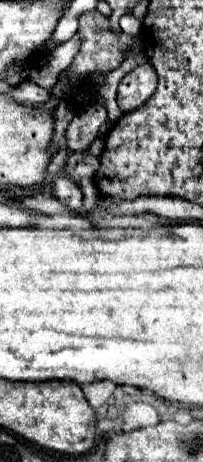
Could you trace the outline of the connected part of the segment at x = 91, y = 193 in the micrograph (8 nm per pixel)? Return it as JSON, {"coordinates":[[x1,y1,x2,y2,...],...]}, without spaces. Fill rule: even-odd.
{"coordinates":[[84,178,79,182,79,187,84,195,84,204,81,209,73,211,74,214,85,215,97,206,98,188,92,178]]}

